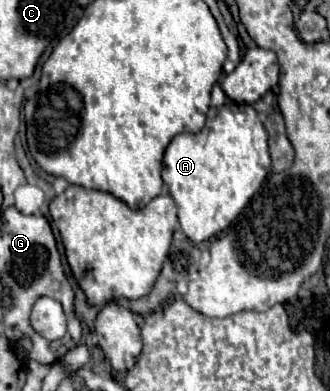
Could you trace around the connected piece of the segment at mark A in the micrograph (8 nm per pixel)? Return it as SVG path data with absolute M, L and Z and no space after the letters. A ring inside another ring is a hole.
M224 104L208 110L206 126L198 134L178 134L164 152L162 180L178 206L184 234L200 244L236 224L236 216L270 174L268 134L250 104Z

